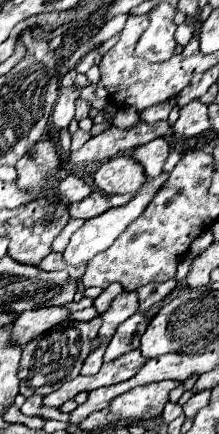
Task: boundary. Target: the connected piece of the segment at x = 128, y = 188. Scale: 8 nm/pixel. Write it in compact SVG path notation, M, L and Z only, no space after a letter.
M115 156L101 164L93 176L97 188L105 194L137 192L145 182L145 170L131 156Z

